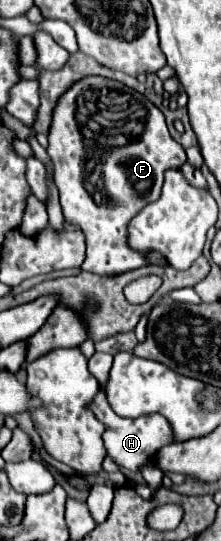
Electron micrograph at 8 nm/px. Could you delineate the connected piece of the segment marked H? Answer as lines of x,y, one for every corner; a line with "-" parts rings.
97,392
97,396
89,404
89,410
95,414
95,418
99,422
103,422
107,426
107,430
103,434
105,450
107,450
107,456
111,456
113,462
119,468
125,468
125,470
131,470
131,472
139,472
141,466
155,462
157,452
163,446
175,442
175,434
173,434
169,422
161,414
147,414
147,416
139,416
139,418
121,418
109,408
103,392

